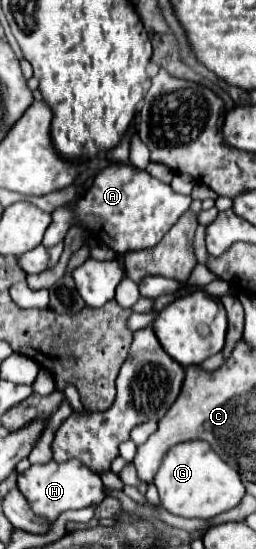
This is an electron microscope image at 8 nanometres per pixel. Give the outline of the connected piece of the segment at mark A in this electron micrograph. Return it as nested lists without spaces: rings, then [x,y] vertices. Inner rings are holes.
[[[108,166],[96,178],[92,188],[76,202],[78,220],[96,234],[106,234],[106,244],[116,254],[154,248],[164,234],[190,208],[192,198],[174,192],[168,184],[158,182],[146,170],[134,166]]]

